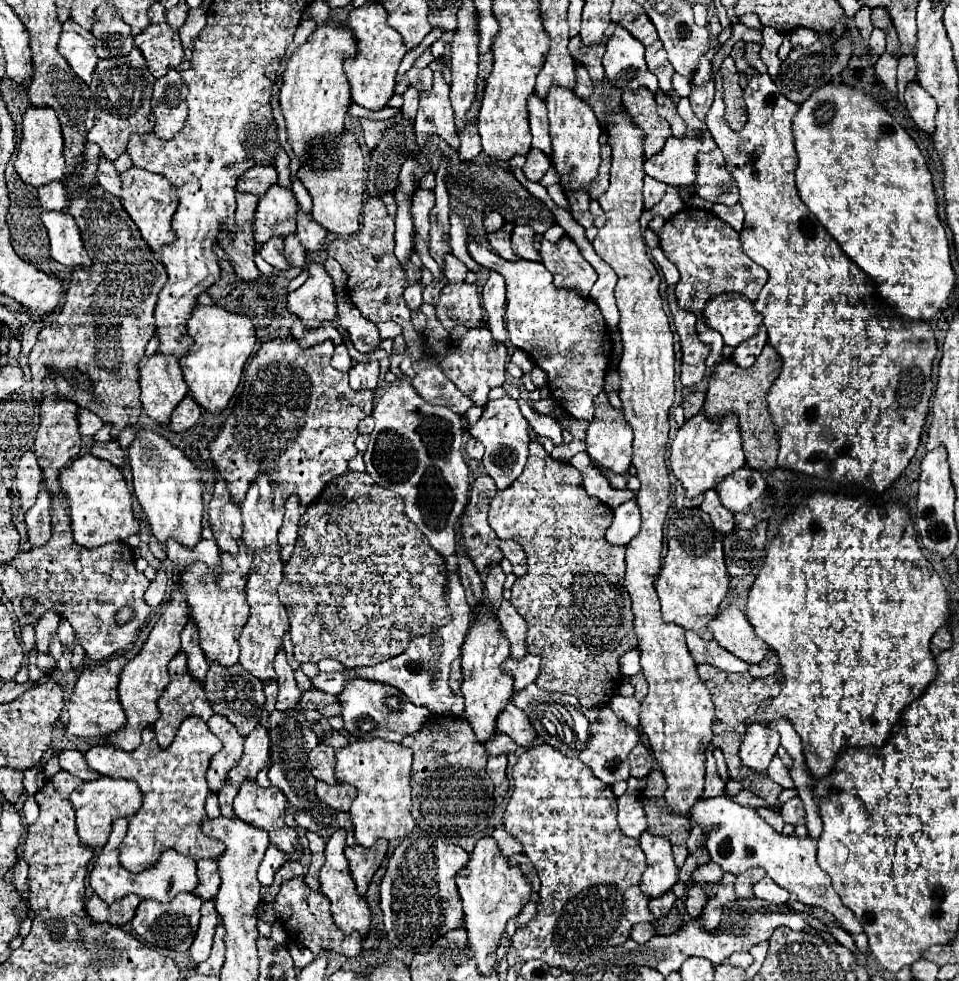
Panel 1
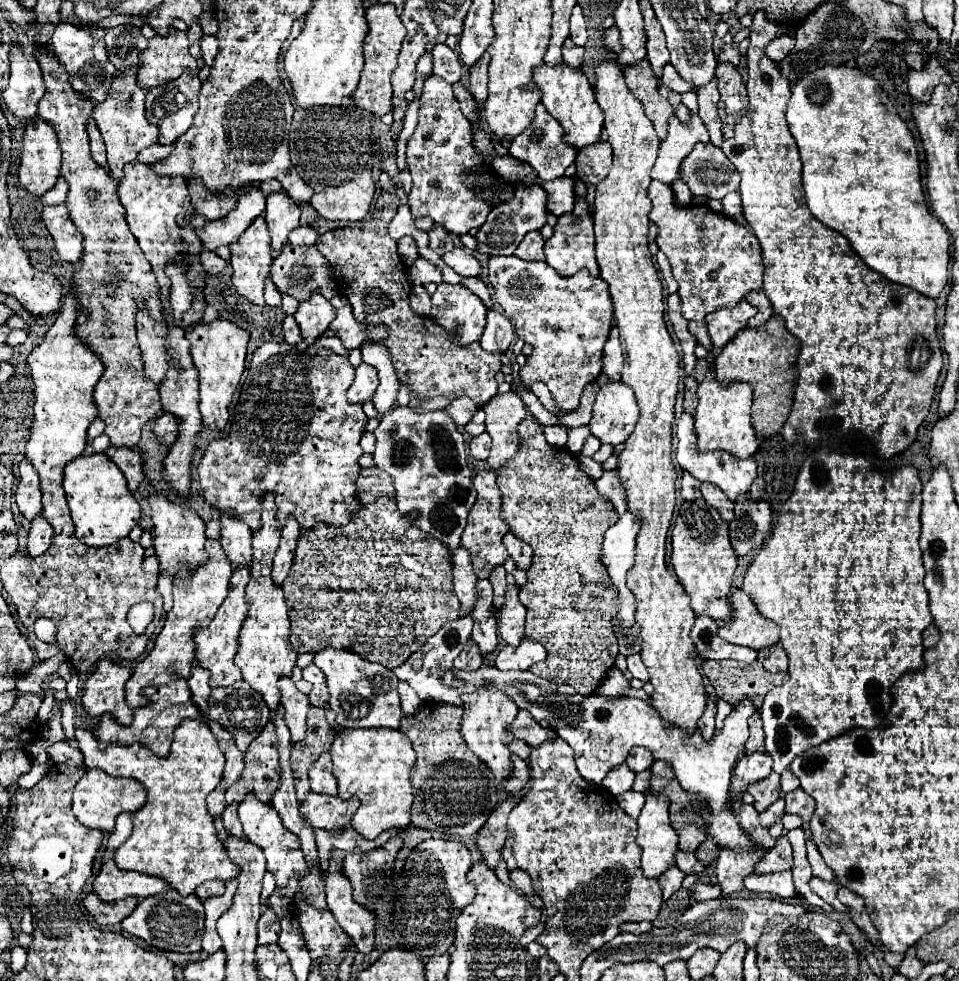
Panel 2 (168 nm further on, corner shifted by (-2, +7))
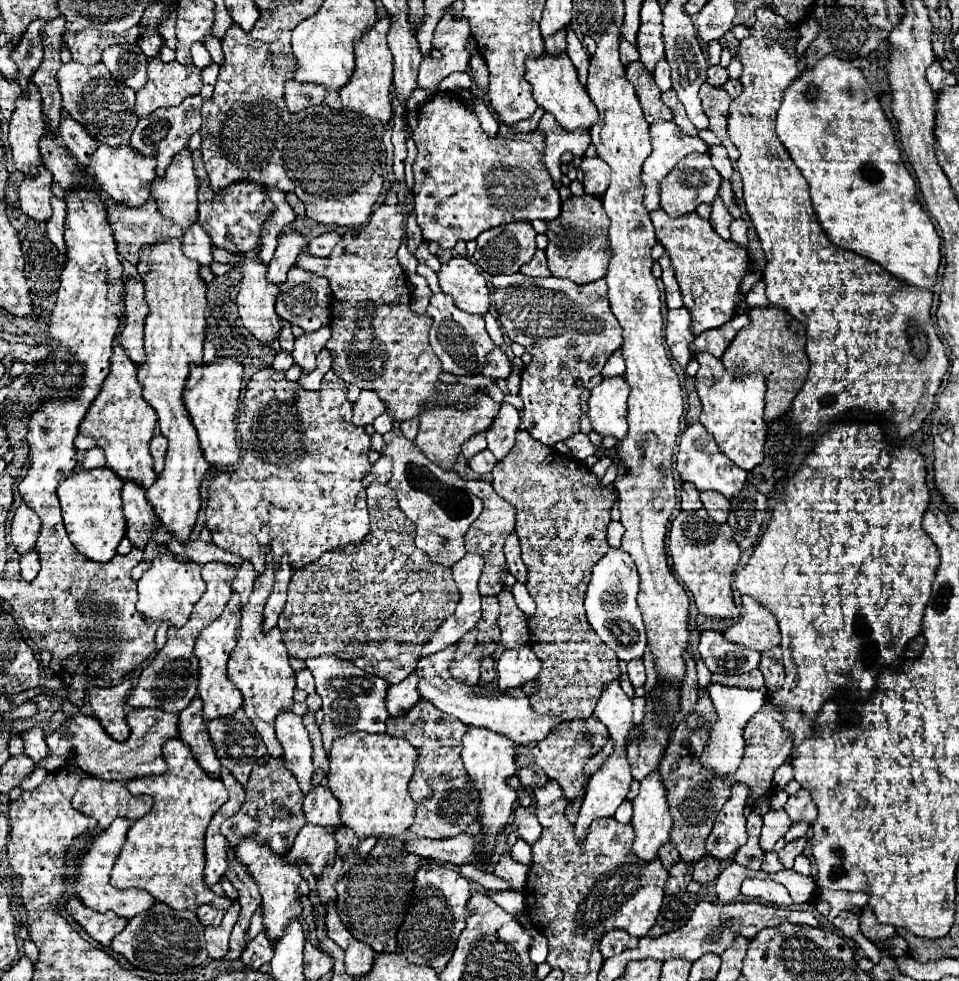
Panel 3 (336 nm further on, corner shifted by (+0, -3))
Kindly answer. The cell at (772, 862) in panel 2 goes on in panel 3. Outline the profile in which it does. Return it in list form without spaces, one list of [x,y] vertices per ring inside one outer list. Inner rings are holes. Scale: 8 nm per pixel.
[[[800,837],[800,839],[794,839],[790,843],[786,843],[786,847],[780,851],[780,861],[784,863],[786,869],[792,869],[794,865],[794,859],[806,849],[806,837]]]

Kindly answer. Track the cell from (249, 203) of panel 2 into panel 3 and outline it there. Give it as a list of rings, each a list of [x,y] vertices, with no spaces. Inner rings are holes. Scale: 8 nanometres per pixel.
[[[196,221],[192,223],[182,239],[182,253],[188,259],[198,261],[200,265],[210,265],[212,263],[212,245],[210,237],[206,237],[206,231],[202,225]]]

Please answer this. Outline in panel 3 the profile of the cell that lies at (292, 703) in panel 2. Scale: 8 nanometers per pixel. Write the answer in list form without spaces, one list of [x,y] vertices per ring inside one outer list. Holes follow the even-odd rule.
[[[280,713],[276,717],[276,739],[284,747],[284,765],[294,773],[294,777],[300,783],[300,791],[308,795],[314,785],[312,785],[312,775],[314,775],[314,765],[312,765],[312,743],[308,739],[308,733],[302,725],[302,717],[290,713]]]

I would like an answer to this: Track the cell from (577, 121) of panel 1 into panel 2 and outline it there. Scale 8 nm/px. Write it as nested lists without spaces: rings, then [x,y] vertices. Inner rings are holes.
[[[562,63],[560,67],[542,65],[534,71],[534,81],[542,91],[544,107],[554,115],[554,119],[560,123],[564,131],[564,143],[568,143],[574,149],[584,149],[600,141],[604,113],[600,111],[594,91],[582,71],[570,69],[566,63]]]

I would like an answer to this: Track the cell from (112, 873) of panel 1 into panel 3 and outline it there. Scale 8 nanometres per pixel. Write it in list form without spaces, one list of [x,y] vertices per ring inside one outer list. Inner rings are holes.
[[[116,819],[108,829],[92,835],[92,841],[88,841],[86,849],[82,851],[82,857],[78,857],[78,869],[74,873],[76,877],[76,883],[74,883],[74,895],[90,909],[96,909],[96,911],[114,911],[118,917],[126,917],[126,919],[132,919],[136,917],[138,913],[150,909],[154,905],[154,897],[150,897],[150,893],[142,891],[142,889],[126,889],[126,891],[118,891],[110,885],[110,867],[114,865],[122,845],[124,845],[124,839],[126,839],[126,833],[128,833],[130,825],[126,819]]]

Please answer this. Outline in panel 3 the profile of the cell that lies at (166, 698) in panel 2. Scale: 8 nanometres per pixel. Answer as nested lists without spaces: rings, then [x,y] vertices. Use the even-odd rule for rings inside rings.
[[[132,709],[128,713],[130,737],[124,743],[110,739],[99,721],[74,713],[64,721],[64,733],[72,737],[72,757],[74,765],[84,773],[104,779],[104,781],[128,781],[136,777],[162,775],[166,771],[166,761],[162,757],[162,745],[168,739],[178,737],[178,715],[166,713],[162,709]]]

